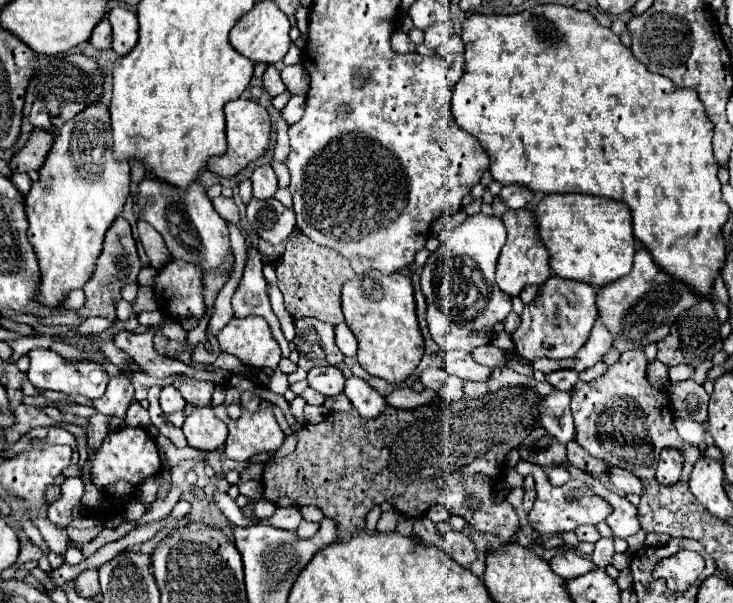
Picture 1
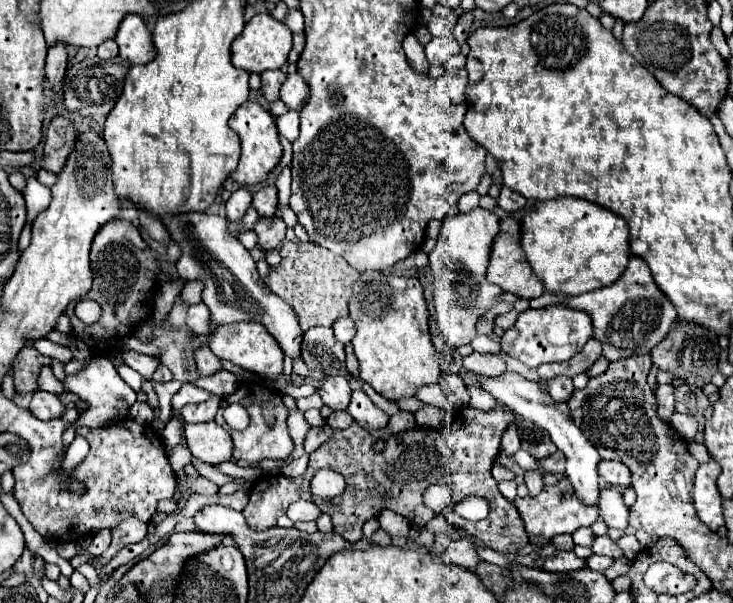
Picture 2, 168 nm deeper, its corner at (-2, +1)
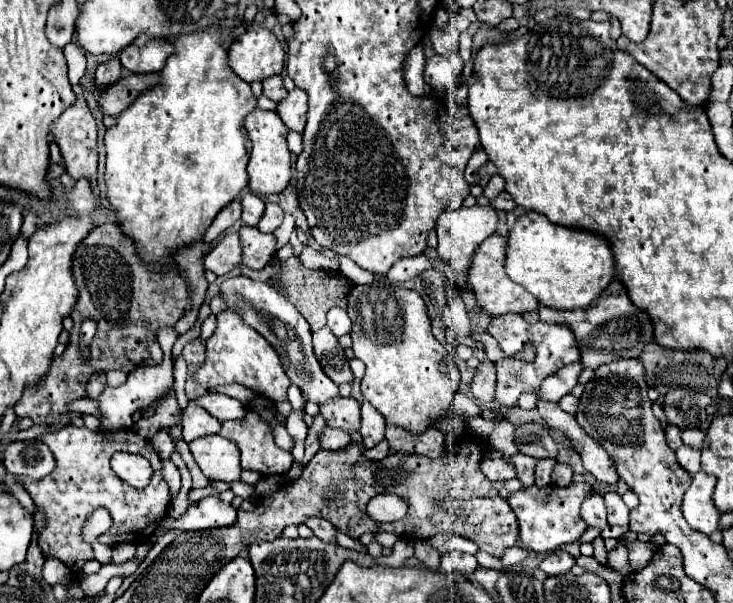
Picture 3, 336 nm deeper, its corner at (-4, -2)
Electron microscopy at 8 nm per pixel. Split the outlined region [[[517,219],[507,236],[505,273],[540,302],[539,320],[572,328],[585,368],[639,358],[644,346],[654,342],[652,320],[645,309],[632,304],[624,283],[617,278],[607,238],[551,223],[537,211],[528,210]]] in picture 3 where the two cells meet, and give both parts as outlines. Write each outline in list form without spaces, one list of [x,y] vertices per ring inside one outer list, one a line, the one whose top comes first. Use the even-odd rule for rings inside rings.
[[[528,210],[517,219],[507,236],[505,273],[529,291],[540,306],[558,311],[587,308],[617,278],[612,248],[599,233],[551,223],[537,211]]]
[[[620,278],[612,280],[605,291],[587,308],[571,311],[558,311],[554,308],[540,306],[539,320],[543,323],[565,324],[572,328],[580,348],[580,360],[583,367],[598,369],[600,365],[608,364],[620,359],[639,358],[645,345],[653,343],[653,325],[649,313],[645,309],[637,308],[625,289]]]

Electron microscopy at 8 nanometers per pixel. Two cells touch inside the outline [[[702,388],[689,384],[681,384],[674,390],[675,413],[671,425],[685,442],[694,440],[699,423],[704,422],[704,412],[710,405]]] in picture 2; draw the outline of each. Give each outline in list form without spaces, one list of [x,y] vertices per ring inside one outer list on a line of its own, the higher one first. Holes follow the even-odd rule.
[[[681,384],[674,390],[675,413],[695,416],[699,422],[704,422],[704,412],[710,405],[702,388],[689,384]]]
[[[674,413],[671,419],[671,425],[674,430],[677,430],[677,434],[687,443],[694,440],[695,434],[698,432],[699,423],[701,422],[695,416],[689,416],[689,414]]]

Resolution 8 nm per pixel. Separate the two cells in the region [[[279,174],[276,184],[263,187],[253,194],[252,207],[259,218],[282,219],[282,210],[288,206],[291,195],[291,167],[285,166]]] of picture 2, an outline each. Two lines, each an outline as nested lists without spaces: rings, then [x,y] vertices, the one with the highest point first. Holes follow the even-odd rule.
[[[285,166],[276,180],[275,188],[278,192],[278,204],[275,217],[282,219],[282,210],[288,206],[291,195],[291,167]]]
[[[274,185],[263,187],[253,194],[252,207],[259,218],[274,218],[278,204],[278,192]]]

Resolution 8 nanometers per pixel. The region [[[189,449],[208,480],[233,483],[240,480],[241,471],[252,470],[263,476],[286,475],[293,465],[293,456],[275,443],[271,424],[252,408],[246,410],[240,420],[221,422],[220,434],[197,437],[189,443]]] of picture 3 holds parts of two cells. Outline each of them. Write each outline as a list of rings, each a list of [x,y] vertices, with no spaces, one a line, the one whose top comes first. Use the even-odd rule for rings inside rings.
[[[252,408],[246,410],[244,417],[240,420],[227,420],[221,422],[220,434],[226,439],[233,441],[241,453],[242,470],[252,470],[263,476],[272,476],[274,474],[286,475],[293,465],[293,456],[289,451],[281,449],[279,444],[275,443],[275,437],[272,432],[271,424],[264,421],[261,415]]]
[[[213,434],[197,437],[189,443],[189,449],[208,480],[233,483],[240,480],[241,453],[237,445],[226,437]]]

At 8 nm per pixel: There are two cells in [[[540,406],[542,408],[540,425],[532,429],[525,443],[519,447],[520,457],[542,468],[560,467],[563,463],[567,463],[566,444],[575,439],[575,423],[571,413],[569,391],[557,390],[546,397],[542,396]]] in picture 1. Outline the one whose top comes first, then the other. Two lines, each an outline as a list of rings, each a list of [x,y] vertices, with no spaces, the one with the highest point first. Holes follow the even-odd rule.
[[[554,391],[542,396],[542,414],[539,424],[549,435],[566,445],[575,439],[575,423],[571,413],[569,391]]]
[[[541,425],[532,429],[519,450],[522,460],[542,468],[560,467],[567,463],[566,445],[549,435]]]

